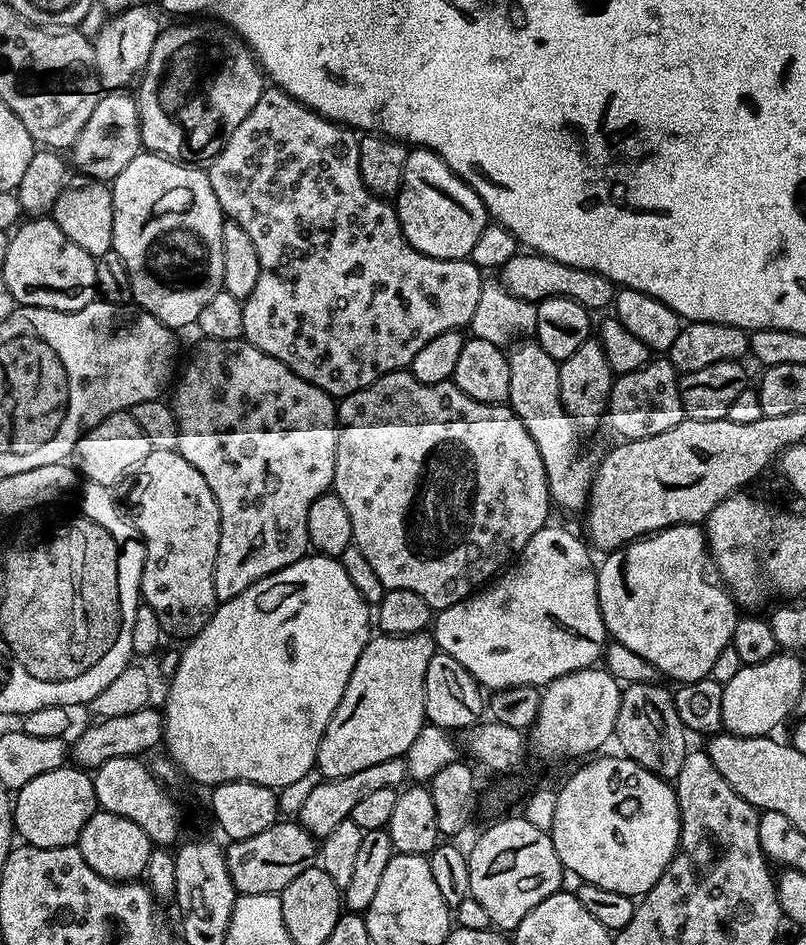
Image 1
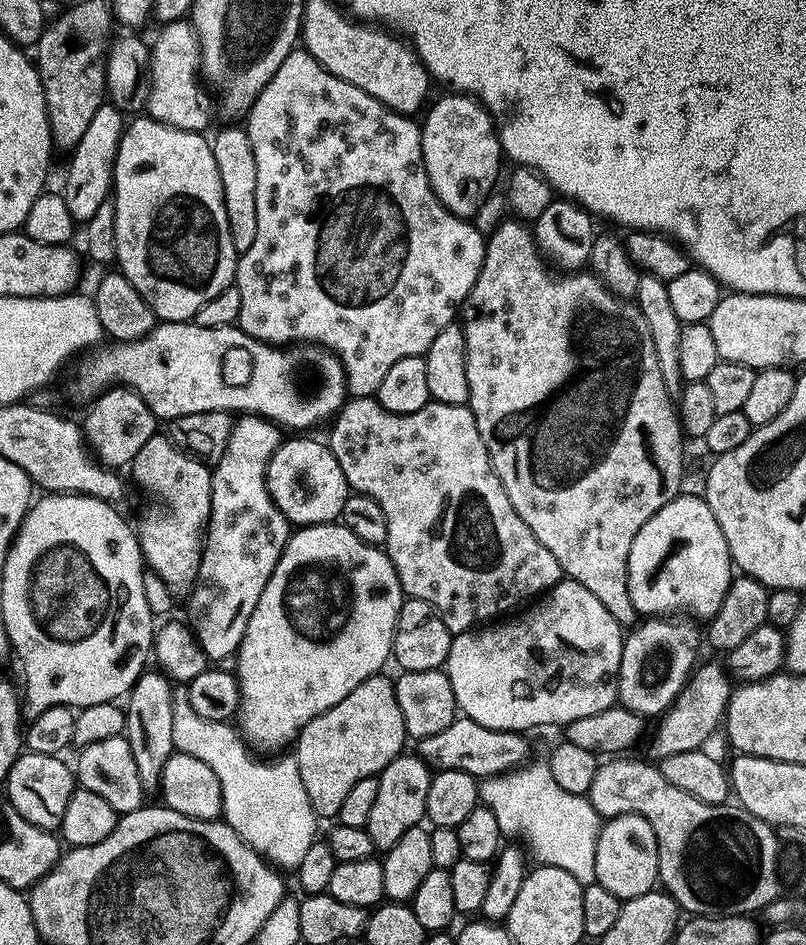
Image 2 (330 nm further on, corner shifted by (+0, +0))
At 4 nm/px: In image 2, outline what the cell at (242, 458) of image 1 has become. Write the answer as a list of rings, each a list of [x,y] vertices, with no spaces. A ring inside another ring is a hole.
[[[240,414],[235,417],[230,430],[230,442],[226,442],[222,458],[218,458],[218,462],[211,465],[212,501],[206,525],[206,543],[202,548],[196,585],[186,597],[186,623],[196,637],[198,646],[212,662],[224,662],[227,656],[228,659],[235,657],[236,649],[246,632],[246,622],[250,620],[254,606],[258,606],[258,598],[262,598],[262,590],[266,582],[270,582],[270,574],[274,574],[274,566],[278,566],[278,558],[282,558],[290,535],[288,519],[272,501],[266,482],[268,463],[280,443],[282,429],[279,424],[272,423],[265,416]]]

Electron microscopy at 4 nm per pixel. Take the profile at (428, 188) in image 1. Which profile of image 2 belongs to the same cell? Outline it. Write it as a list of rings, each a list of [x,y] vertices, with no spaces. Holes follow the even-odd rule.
[[[448,92],[423,113],[422,158],[434,194],[456,216],[475,217],[478,206],[493,193],[502,149],[492,113],[467,93]]]

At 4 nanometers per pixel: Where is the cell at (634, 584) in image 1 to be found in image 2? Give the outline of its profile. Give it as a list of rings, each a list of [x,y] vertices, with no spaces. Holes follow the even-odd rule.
[[[681,494],[668,499],[666,506],[658,510],[638,530],[634,542],[630,546],[628,559],[628,585],[630,586],[630,602],[634,602],[637,613],[652,618],[657,614],[681,613],[689,617],[701,616],[704,622],[722,606],[722,598],[726,598],[726,590],[734,575],[732,555],[726,546],[726,538],[722,534],[722,526],[718,526],[718,518],[714,518],[714,510],[710,510],[703,495],[687,496]]]

